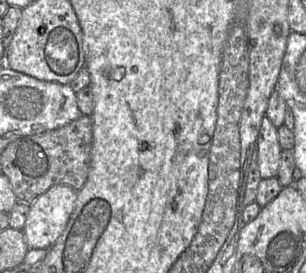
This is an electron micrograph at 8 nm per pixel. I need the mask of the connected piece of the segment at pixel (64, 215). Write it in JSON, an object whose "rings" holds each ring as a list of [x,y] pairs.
{"rings":[[[64,184],[51,186],[30,205],[23,228],[29,249],[49,249],[64,231],[74,210],[77,191]]]}

